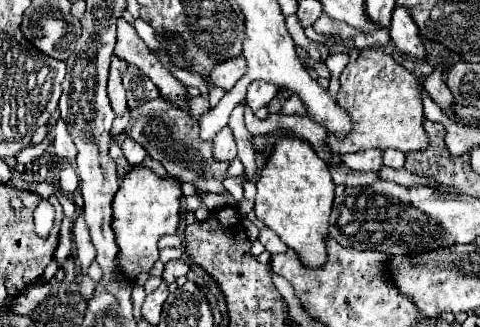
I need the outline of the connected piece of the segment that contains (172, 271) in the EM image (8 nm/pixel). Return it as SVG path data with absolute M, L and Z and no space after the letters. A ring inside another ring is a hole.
M172 260L172 262L166 264L164 274L162 274L162 280L164 280L166 284L172 284L172 282L176 282L180 276L186 276L188 270L190 270L190 268L188 268L186 262L182 262L182 260Z

